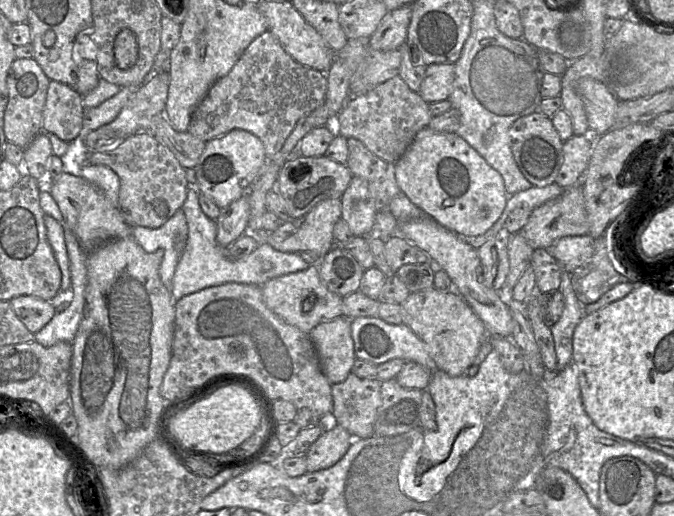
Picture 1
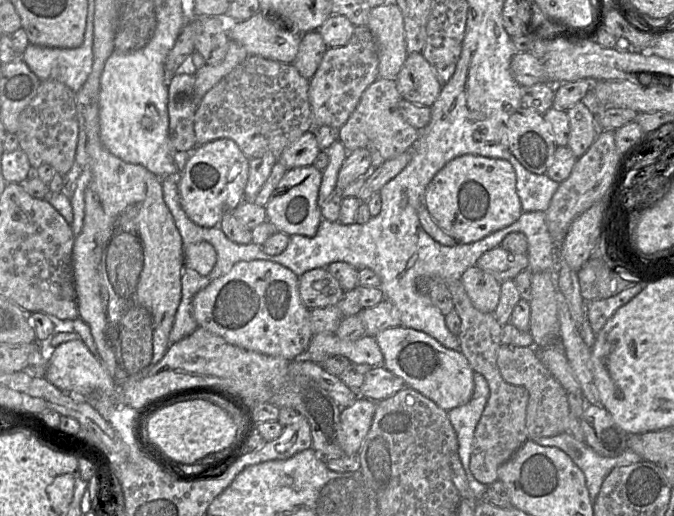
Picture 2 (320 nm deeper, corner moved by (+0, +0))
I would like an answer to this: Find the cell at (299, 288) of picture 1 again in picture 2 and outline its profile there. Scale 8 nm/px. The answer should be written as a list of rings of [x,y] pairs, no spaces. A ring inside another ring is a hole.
[[[266,260],[240,261],[227,274],[213,280],[194,296],[192,316],[198,327],[222,337],[231,345],[294,360],[303,355],[314,335],[310,310],[303,304],[298,287],[299,277],[285,266]]]

